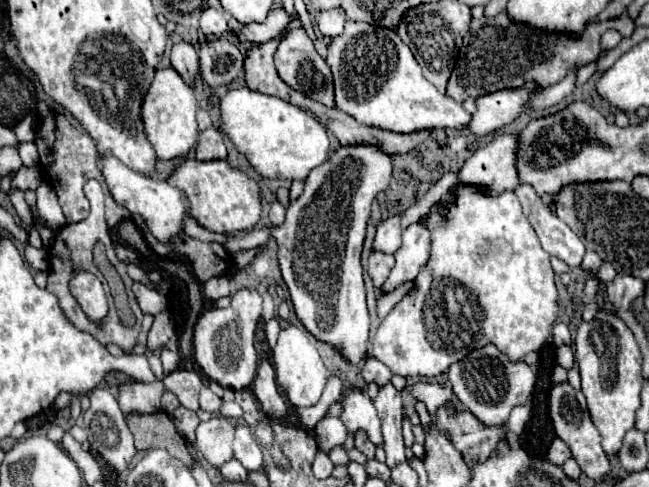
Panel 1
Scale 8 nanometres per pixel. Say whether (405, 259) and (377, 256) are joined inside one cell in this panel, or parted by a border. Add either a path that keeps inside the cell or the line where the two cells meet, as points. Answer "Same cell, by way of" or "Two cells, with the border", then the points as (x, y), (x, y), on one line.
Two cells, with the border (383, 293), (384, 283), (386, 282), (386, 279), (388, 279), (390, 271), (394, 268), (394, 265), (396, 264), (396, 258), (394, 257), (394, 254)

